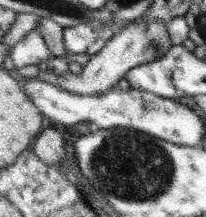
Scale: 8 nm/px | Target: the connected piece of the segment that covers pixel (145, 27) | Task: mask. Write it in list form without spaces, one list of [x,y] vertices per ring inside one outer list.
[[[160,20],[149,22],[128,22],[110,41],[106,42],[103,49],[90,56],[90,60],[83,66],[80,73],[68,71],[64,75],[54,74],[43,67],[40,70],[40,79],[53,83],[66,91],[80,95],[96,95],[117,87],[117,82],[138,65],[144,65],[162,59],[172,48],[172,41],[166,33],[166,25]]]

